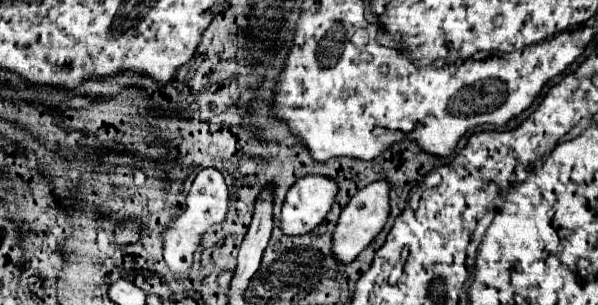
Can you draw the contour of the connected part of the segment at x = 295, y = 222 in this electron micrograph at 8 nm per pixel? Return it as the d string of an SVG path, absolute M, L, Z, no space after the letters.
M302 176L292 184L282 206L280 226L284 234L300 236L316 228L330 212L338 186L328 176Z

